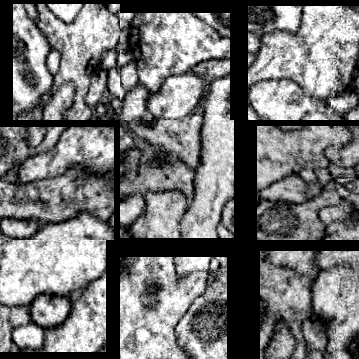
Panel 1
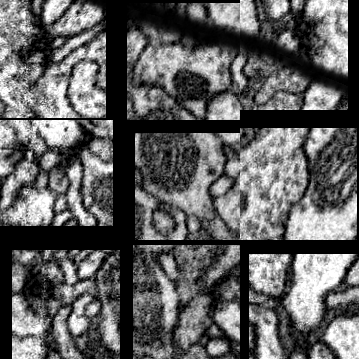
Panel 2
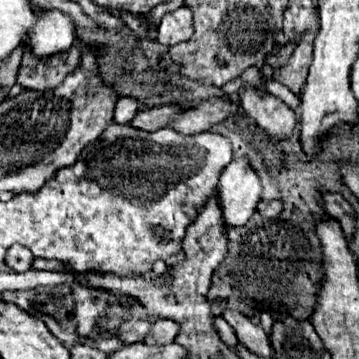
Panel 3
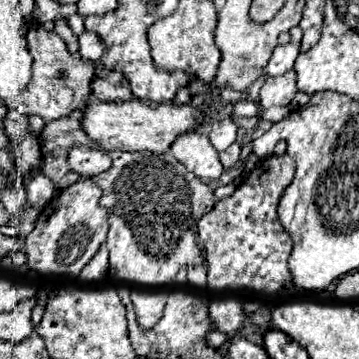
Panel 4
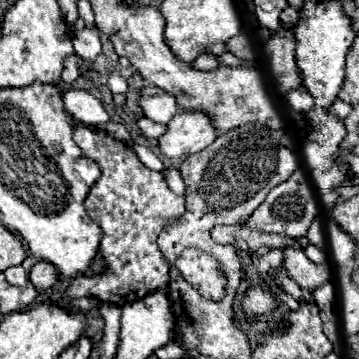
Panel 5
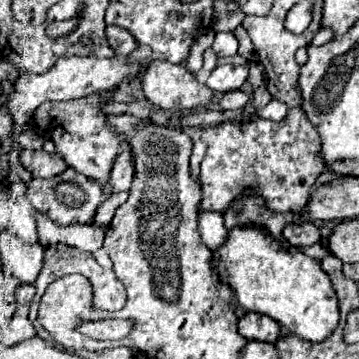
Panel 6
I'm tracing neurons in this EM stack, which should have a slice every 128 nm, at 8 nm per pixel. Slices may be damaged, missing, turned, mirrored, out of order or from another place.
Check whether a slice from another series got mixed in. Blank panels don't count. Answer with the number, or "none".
3

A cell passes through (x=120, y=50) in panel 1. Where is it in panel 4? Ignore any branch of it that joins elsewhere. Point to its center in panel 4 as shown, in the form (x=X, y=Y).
(x=247, y=108)

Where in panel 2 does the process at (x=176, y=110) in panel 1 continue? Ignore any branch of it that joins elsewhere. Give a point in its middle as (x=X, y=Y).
(x=224, y=113)

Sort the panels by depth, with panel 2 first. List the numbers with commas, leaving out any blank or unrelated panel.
2, 5, 4, 6, 1

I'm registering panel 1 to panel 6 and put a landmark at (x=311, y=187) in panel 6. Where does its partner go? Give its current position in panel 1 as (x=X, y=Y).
(x=9, y=189)

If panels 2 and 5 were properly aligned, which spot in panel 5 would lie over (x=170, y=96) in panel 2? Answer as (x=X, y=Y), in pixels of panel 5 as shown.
(x=246, y=124)

